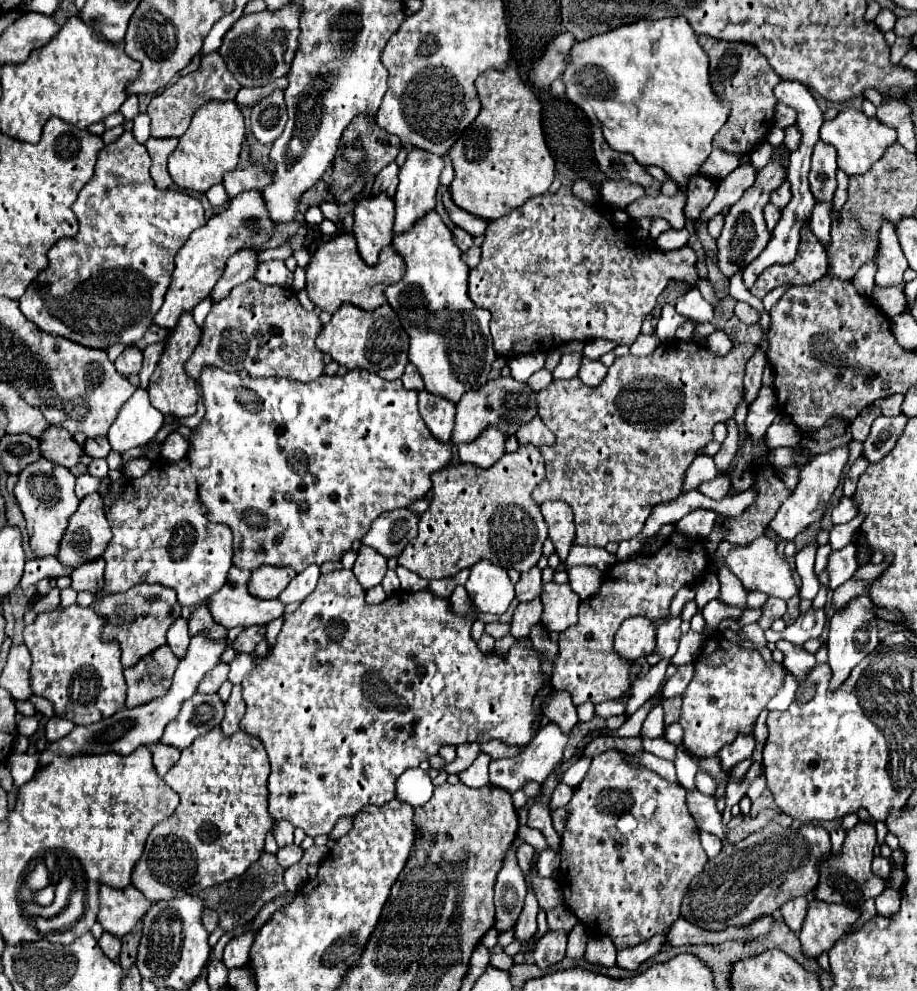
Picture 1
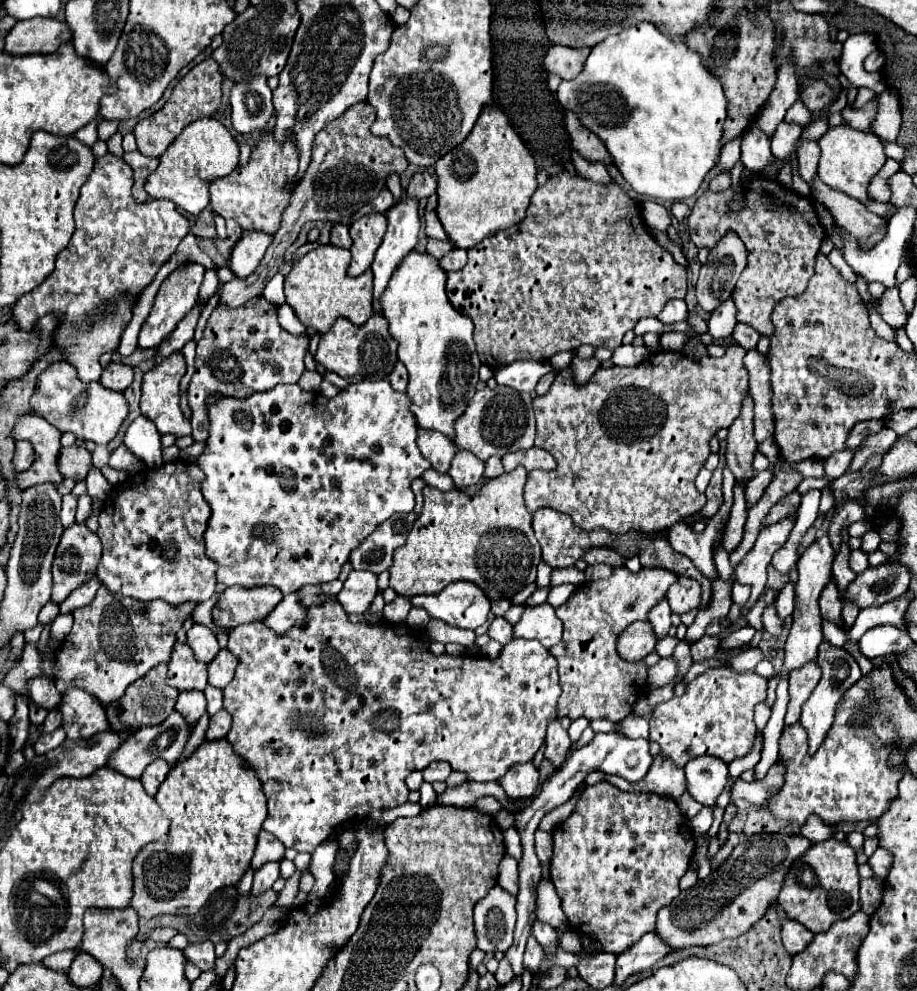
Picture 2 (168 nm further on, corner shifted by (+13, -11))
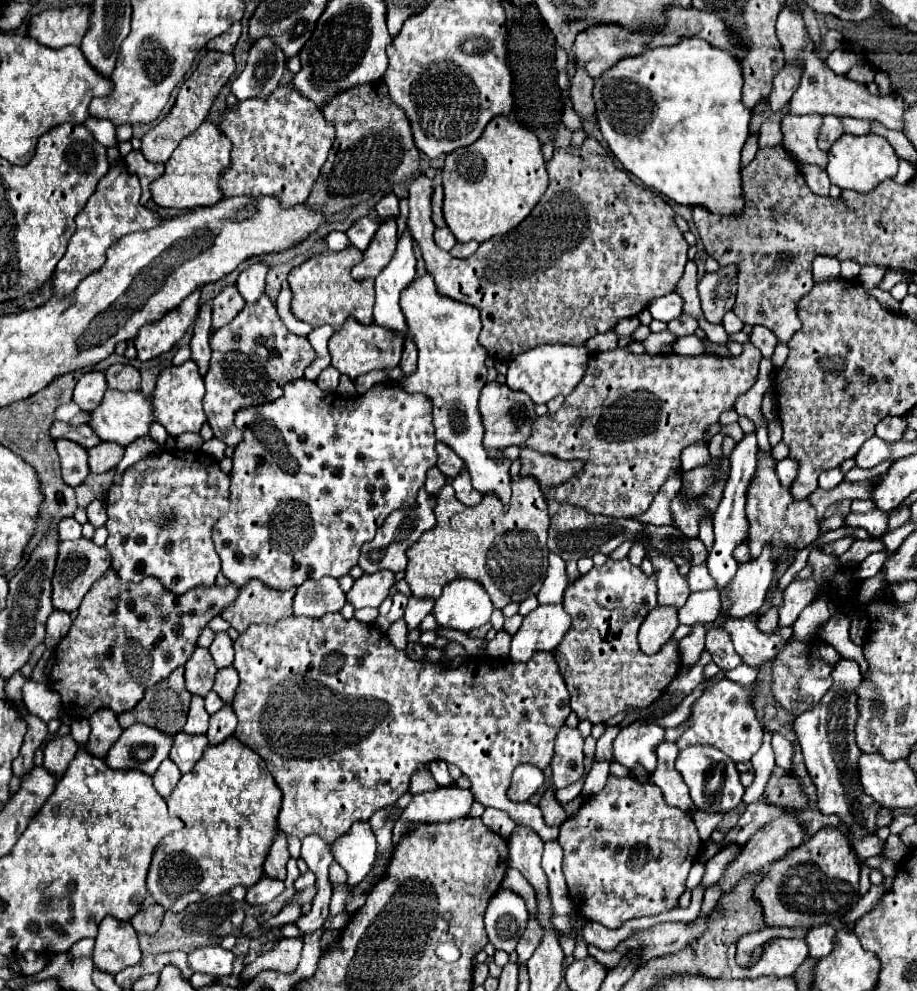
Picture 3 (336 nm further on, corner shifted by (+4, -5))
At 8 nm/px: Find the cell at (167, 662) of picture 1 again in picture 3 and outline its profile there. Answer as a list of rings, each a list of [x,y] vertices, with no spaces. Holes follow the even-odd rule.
[[[177,668],[171,672],[169,678],[161,680],[159,684],[147,688],[143,700],[139,702],[137,708],[129,710],[129,712],[123,712],[119,714],[119,724],[121,728],[129,728],[131,724],[135,722],[141,722],[141,724],[147,724],[151,728],[159,728],[161,732],[167,732],[167,734],[179,734],[183,730],[183,724],[187,720],[187,712],[189,712],[189,704],[191,704],[191,694],[189,690],[185,688],[185,678],[183,678],[183,668]]]

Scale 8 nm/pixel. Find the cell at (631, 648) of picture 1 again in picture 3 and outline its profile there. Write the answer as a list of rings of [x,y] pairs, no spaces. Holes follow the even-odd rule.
[[[657,606],[651,610],[651,614],[645,618],[639,630],[639,646],[645,654],[655,654],[661,650],[661,646],[673,636],[673,632],[679,626],[677,608]]]

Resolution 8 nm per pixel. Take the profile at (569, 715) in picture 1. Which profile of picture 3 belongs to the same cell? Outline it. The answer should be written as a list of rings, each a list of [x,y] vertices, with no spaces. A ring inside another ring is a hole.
[[[563,726],[559,730],[551,768],[555,788],[565,788],[583,776],[583,736],[577,728]]]

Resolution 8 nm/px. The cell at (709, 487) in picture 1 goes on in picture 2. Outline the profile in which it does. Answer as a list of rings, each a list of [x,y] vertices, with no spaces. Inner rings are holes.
[[[732,344],[726,348],[726,354],[722,358],[712,358],[712,356],[704,356],[700,360],[690,360],[686,356],[682,356],[680,352],[666,352],[666,354],[654,354],[650,360],[642,362],[640,366],[636,368],[618,368],[618,366],[612,366],[612,368],[598,368],[596,374],[592,376],[592,380],[584,386],[584,388],[576,388],[574,382],[572,382],[572,376],[568,370],[562,370],[556,374],[556,380],[550,388],[548,394],[544,396],[536,396],[532,400],[532,406],[534,406],[534,414],[536,414],[536,442],[534,446],[538,448],[544,448],[548,450],[554,458],[556,458],[556,468],[554,470],[532,470],[528,472],[528,482],[524,486],[524,500],[526,500],[526,508],[530,512],[538,510],[538,508],[554,508],[558,512],[564,512],[568,514],[574,524],[586,532],[592,532],[592,530],[598,530],[598,528],[604,528],[604,530],[610,530],[610,534],[614,536],[622,536],[622,534],[628,534],[630,530],[642,530],[642,532],[654,532],[654,530],[662,530],[666,526],[672,526],[676,524],[678,520],[682,520],[684,516],[690,516],[690,514],[696,514],[704,508],[706,504],[706,496],[704,493],[698,492],[696,486],[694,486],[694,478],[696,474],[700,472],[704,460],[710,456],[710,438],[716,434],[716,430],[720,430],[722,426],[728,428],[734,418],[740,414],[740,402],[748,390],[748,372],[742,364],[742,358],[744,358],[746,350],[738,344]]]

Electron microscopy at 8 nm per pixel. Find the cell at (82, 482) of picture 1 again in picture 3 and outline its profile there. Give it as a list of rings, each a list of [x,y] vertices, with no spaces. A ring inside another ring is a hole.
[[[65,518],[59,524],[59,538],[61,540],[77,540],[81,538],[81,524],[75,518]]]

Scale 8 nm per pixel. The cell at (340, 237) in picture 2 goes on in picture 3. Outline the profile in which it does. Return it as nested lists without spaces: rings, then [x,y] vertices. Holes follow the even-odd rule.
[[[361,218],[361,220],[357,220],[357,222],[349,228],[347,236],[349,236],[349,240],[351,240],[351,244],[353,244],[355,248],[365,250],[365,248],[369,246],[369,242],[373,240],[373,236],[375,236],[377,230],[379,230],[379,222],[377,222],[377,220]]]

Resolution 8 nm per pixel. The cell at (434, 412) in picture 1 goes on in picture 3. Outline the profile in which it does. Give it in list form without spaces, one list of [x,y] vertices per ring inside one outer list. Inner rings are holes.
[[[437,444],[437,454],[439,454],[439,460],[437,460],[437,468],[445,474],[445,476],[449,476],[449,478],[455,478],[455,476],[459,476],[459,472],[463,472],[463,468],[465,468],[465,464],[463,464],[463,460],[451,450],[451,448],[447,448],[447,444]]]

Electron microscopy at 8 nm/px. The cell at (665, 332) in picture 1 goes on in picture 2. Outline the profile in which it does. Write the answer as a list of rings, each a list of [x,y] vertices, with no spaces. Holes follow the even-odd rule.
[[[728,298],[726,302],[722,302],[722,306],[718,306],[718,310],[712,312],[712,318],[708,320],[708,334],[718,340],[718,338],[726,338],[732,334],[736,326],[736,306],[734,300]]]

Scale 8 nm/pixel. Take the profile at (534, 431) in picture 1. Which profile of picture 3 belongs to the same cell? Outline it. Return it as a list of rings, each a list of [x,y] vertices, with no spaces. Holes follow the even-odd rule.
[[[523,448],[519,458],[523,462],[521,476],[535,478],[539,482],[541,490],[547,490],[547,488],[567,482],[581,468],[579,462],[565,462],[565,460],[559,460],[549,454],[533,452],[529,448]]]

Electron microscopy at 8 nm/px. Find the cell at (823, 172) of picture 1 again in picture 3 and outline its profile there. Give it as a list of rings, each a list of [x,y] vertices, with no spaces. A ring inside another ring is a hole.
[[[825,116],[825,118],[823,118],[821,132],[819,132],[819,148],[821,148],[823,152],[829,152],[831,146],[835,144],[833,140],[839,138],[839,136],[843,136],[843,134],[845,134],[845,130],[843,130],[841,120],[835,118],[835,116]]]

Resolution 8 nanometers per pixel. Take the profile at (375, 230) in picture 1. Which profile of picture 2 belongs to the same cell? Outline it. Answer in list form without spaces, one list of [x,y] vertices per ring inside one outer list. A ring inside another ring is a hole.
[[[366,214],[350,224],[352,262],[348,266],[348,276],[360,276],[364,270],[370,268],[374,252],[380,246],[384,232],[386,232],[384,214]]]

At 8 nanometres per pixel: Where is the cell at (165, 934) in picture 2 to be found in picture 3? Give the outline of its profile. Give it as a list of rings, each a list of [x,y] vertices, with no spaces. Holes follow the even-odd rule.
[[[155,903],[139,911],[130,922],[137,933],[150,934],[157,931],[164,912],[163,907]]]

